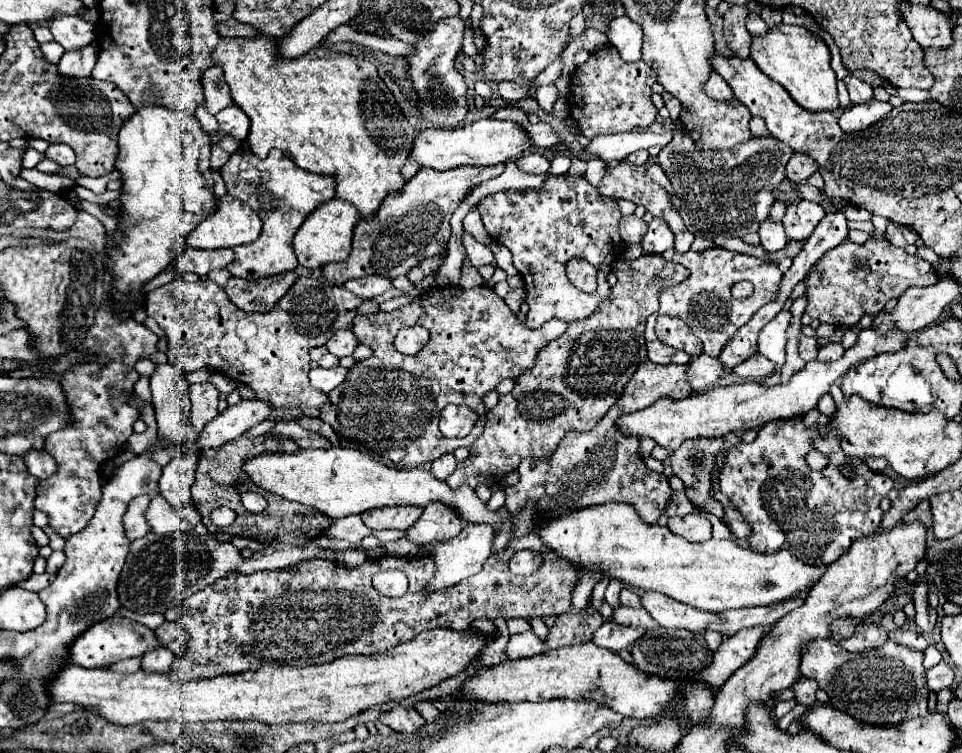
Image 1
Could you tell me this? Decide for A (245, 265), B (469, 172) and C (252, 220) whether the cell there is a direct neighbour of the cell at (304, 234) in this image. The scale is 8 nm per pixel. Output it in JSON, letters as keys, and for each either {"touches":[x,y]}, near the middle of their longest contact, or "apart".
{"A":{"touches":[301,226]},"B":{"touches":[338,261]},"C":"apart"}

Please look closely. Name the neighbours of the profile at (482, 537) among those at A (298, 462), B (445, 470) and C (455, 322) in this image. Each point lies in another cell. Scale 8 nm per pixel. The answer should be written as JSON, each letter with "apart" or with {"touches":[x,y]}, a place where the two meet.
{"A":{"touches":[482,522]},"B":"apart","C":"apart"}

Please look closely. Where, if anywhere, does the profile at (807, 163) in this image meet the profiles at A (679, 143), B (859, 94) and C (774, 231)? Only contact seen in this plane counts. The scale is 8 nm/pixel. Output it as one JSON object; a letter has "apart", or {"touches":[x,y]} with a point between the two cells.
{"A":{"touches":[787,162]},"B":"apart","C":"apart"}

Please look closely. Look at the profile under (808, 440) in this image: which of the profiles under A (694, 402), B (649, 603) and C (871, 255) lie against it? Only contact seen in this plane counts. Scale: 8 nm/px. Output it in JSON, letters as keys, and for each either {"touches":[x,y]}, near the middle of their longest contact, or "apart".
{"A":{"touches":[786,418]},"B":"apart","C":"apart"}

